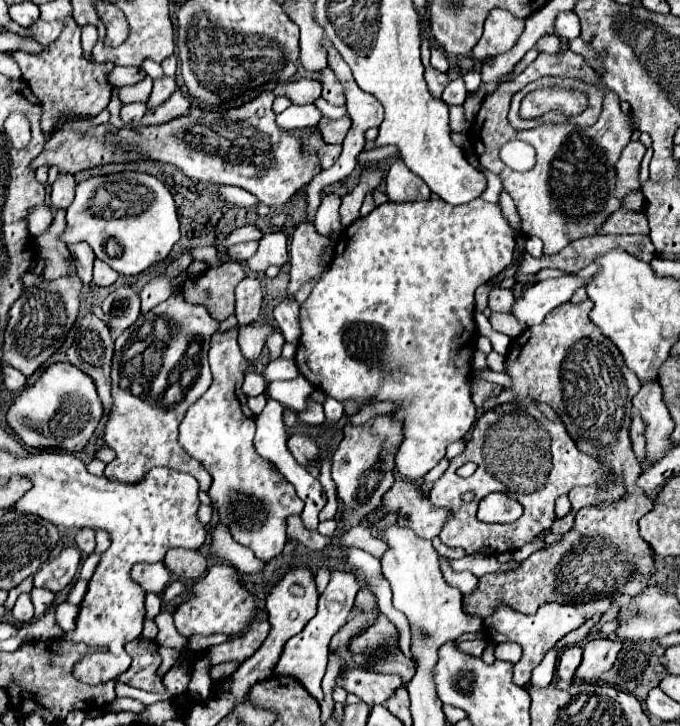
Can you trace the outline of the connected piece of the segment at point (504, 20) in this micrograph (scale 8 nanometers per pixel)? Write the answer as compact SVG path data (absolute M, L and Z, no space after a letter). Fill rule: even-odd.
M502 9L492 11L490 17L486 19L482 39L472 49L474 59L480 61L488 55L494 57L494 53L500 55L500 51L510 49L518 41L524 29L524 21L526 19L516 19L510 11L502 11Z

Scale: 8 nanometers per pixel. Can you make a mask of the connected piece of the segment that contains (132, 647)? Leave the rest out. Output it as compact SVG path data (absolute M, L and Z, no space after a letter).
M136 637L134 641L126 643L124 649L132 655L132 667L118 677L120 683L126 683L130 687L138 687L144 691L164 691L162 681L156 677L156 671L162 663L158 655L158 645L150 639Z

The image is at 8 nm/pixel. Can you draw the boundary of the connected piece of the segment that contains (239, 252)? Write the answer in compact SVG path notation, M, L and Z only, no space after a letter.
M256 241L238 243L238 245L234 245L234 247L228 249L228 255L230 255L232 261L240 261L240 263L244 263L248 257L252 257L252 255L256 253L256 249L258 249L258 243L256 243Z

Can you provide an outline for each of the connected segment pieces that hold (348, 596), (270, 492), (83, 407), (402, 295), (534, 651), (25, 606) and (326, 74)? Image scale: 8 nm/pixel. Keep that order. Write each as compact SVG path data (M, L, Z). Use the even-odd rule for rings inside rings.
M332 569L328 587L324 589L324 593L320 595L320 601L318 601L318 613L306 623L306 627L298 635L294 635L294 637L290 637L286 641L286 645L282 649L282 655L278 659L278 665L274 665L274 675L288 675L288 677L296 678L314 695L314 699L318 703L324 701L324 693L320 689L320 681L322 681L322 677L326 673L330 639L346 623L348 613L354 607L354 597L356 597L360 585L362 583L360 583L356 573Z
M238 327L228 333L216 333L212 337L208 361L210 361L214 381L210 389L194 405L190 405L184 421L180 423L180 445L186 449L186 453L198 459L202 467L212 475L212 487L208 495L218 509L220 523L228 525L236 543L252 549L258 559L270 561L276 555L280 555L286 545L286 519L290 515L302 513L304 505L300 503L300 499L296 499L294 487L288 481L284 481L278 473L274 473L270 469L270 463L266 459L260 459L260 455L256 455L252 447L256 423L246 403L246 395L242 393L242 381L244 381L244 375L248 373L248 361L244 359L236 337L238 337Z
M70 363L50 365L34 385L26 387L10 405L6 421L20 441L34 449L56 449L76 453L86 447L102 417L92 377Z
M430 199L430 201L414 201L414 203L384 203L376 207L372 213L366 217L356 219L348 229L342 231L344 235L338 237L336 249L334 249L334 259L330 267L324 271L308 299L300 307L300 341L296 349L296 365L300 373L310 379L310 383L324 391L326 395L332 395L338 401L344 399L356 399L358 403L364 403L366 399L374 401L394 401L400 403L400 409L394 413L394 417L404 421L404 441L400 443L398 455L396 455L396 471L404 475L408 481L420 481L430 469L438 465L438 461L444 457L446 447L458 439L464 439L472 425L476 423L476 407L470 399L470 357L476 349L476 325L472 319L474 313L474 291L484 285L488 279L496 277L500 271L510 267L514 263L514 231L504 219L502 211L498 205L486 203L484 199L474 199L466 205L448 205L442 199Z
M606 597L602 599L592 599L588 603L578 603L578 605L564 605L564 603L544 603L538 607L536 615L528 617L528 615L520 615L518 611L510 609L508 605L498 605L494 609L494 613L490 617L484 619L484 633L488 637L490 643L504 643L504 641L512 641L518 643L522 647L522 657L518 663L514 663L514 683L520 687L526 687L530 683L530 675L532 669L544 659L546 651L550 647L554 647L564 635L568 635L570 631L578 629L584 621L588 621L594 613L606 613L610 607L610 601Z
M22 593L12 609L12 617L18 621L18 623L28 623L32 617L34 617L34 607L32 607L32 601L28 599L28 593Z
M328 67L318 73L318 79L322 83L322 97L328 103L344 105L344 91L340 87L340 81L336 79L336 75L332 75L332 71L328 71Z

